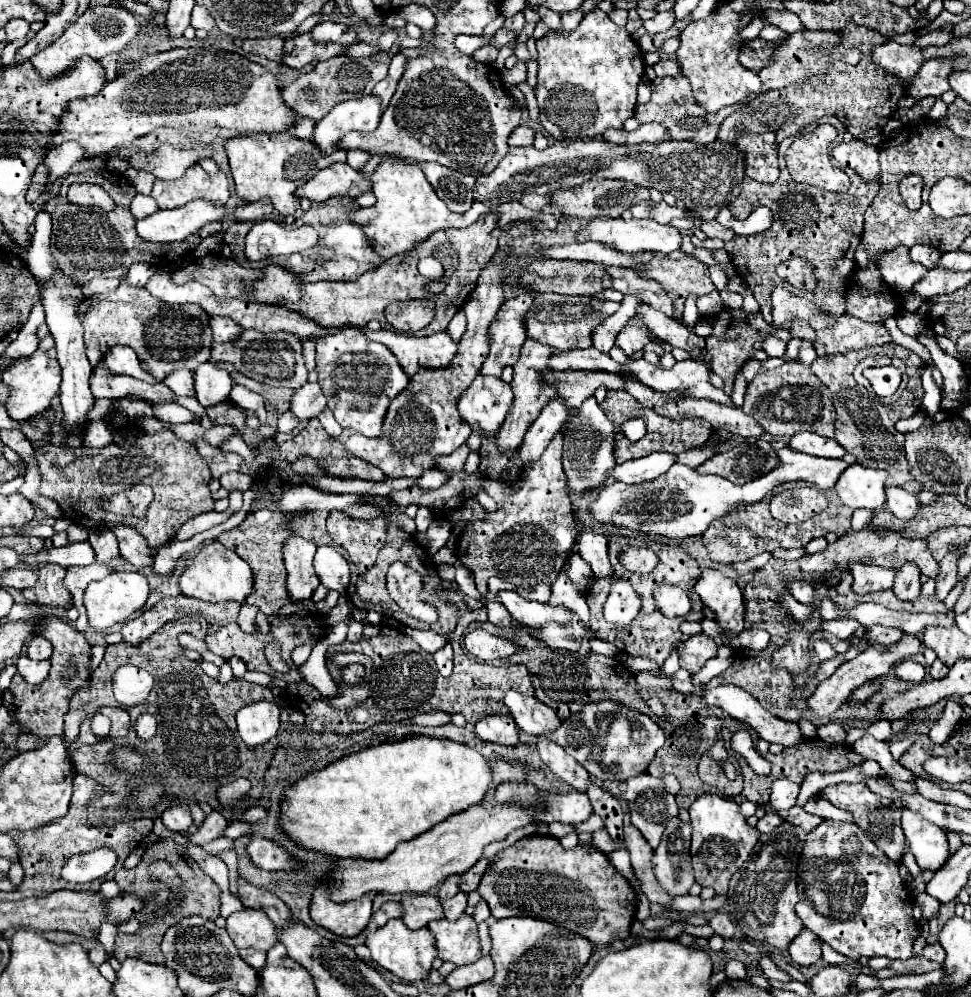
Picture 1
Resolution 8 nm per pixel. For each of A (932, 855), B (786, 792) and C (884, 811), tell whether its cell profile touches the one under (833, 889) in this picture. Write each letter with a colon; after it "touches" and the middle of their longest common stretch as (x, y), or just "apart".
A: apart
B: apart
C: touches (874, 843)

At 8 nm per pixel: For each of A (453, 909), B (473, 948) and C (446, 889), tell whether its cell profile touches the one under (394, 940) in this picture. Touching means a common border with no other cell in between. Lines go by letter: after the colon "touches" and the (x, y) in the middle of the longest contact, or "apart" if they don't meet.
A: apart
B: touches (432, 941)
C: apart

